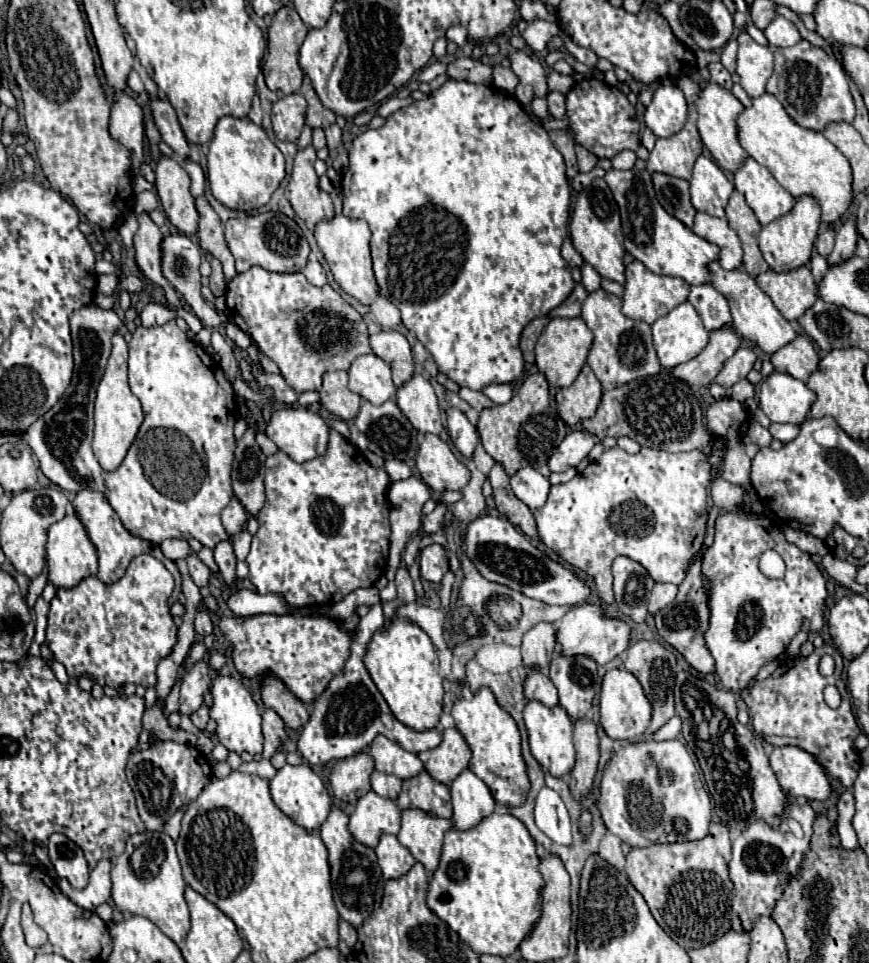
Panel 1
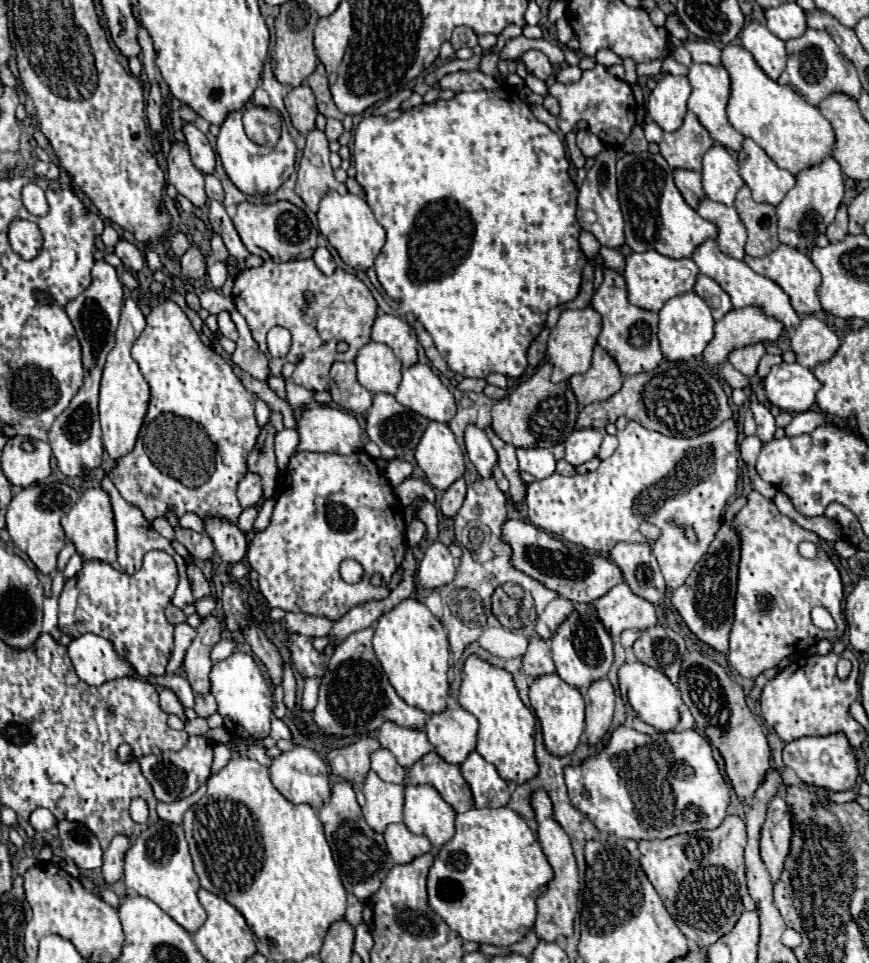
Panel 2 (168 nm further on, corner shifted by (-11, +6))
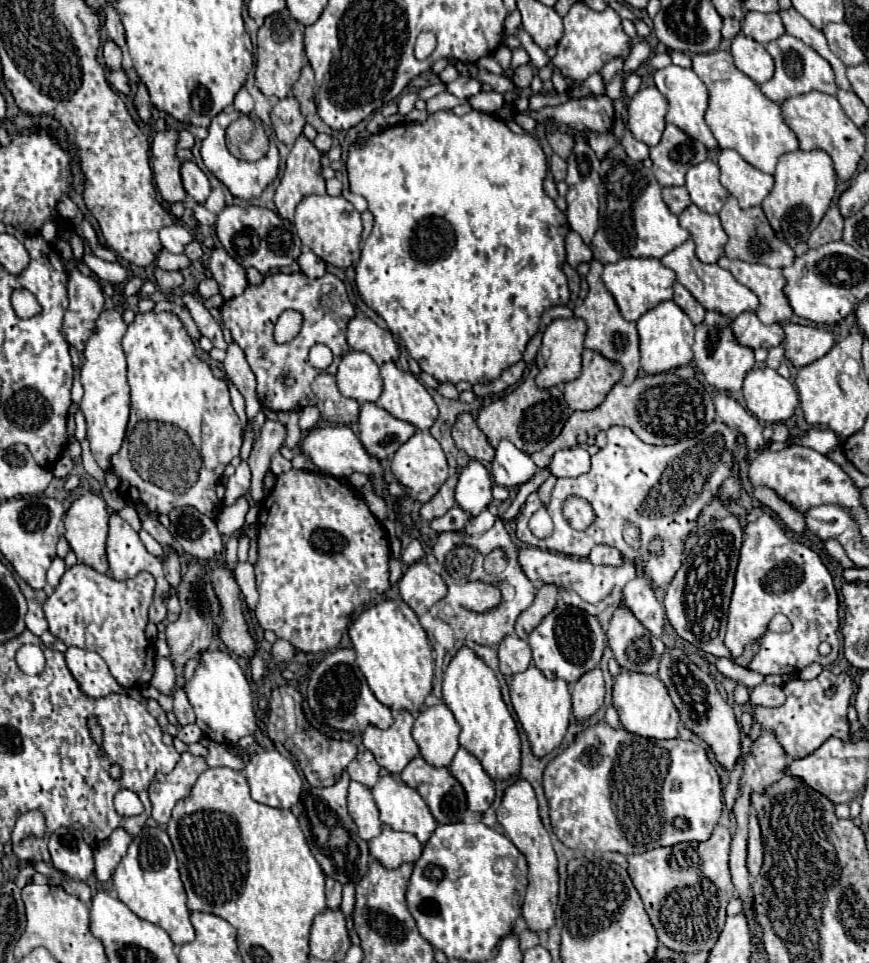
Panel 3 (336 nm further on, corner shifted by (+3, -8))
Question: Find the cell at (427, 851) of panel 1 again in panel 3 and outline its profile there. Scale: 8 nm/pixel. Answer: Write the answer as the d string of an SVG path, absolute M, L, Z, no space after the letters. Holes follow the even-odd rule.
M380 775L378 783L372 787L372 795L380 811L380 821L396 831L414 833L420 843L426 843L438 827L418 791L402 783L396 775Z

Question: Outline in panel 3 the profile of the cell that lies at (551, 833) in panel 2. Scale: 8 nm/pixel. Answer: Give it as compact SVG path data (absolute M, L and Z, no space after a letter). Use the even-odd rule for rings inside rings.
M518 779L504 789L500 807L496 809L496 821L502 825L504 835L524 853L528 861L528 887L522 905L522 917L532 931L548 931L554 925L554 909L558 901L558 861L550 843L550 835L544 829L538 815L538 801L532 785L526 779Z

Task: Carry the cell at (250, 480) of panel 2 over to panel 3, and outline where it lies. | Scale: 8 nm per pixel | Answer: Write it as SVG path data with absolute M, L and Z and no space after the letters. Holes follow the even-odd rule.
M242 461L236 467L236 473L226 483L226 501L224 507L232 505L240 495L246 495L250 491L250 467L246 461Z

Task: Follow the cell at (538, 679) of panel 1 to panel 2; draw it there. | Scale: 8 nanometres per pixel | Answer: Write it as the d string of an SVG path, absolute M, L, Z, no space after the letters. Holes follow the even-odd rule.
M534 635L524 655L524 673L532 679L544 677L548 673L556 673L556 665L552 661L552 649L548 641Z

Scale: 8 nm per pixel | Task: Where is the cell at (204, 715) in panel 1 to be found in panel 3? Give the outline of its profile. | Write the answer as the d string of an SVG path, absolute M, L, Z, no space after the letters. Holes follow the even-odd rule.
M178 687L178 689L174 691L172 699L174 699L174 715L176 715L178 723L180 723L180 725L194 723L194 721L196 721L196 717L194 717L194 709L192 709L190 701L186 699L186 693L184 693L182 687Z

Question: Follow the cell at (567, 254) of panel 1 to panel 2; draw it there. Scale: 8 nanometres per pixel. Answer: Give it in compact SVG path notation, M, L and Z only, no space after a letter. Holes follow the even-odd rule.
M582 231L582 233L580 233L580 249L582 249L582 253L584 253L588 259L592 259L592 257L598 255L600 243L596 241L596 237L594 237L592 233Z

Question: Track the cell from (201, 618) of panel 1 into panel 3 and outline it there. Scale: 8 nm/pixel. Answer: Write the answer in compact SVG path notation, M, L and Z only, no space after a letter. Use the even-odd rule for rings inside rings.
M168 549L168 553L166 553L164 575L172 587L178 587L178 583L180 583L180 555L174 549Z

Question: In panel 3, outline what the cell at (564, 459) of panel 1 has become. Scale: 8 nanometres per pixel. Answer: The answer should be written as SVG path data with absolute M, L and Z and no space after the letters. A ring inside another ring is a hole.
M582 447L562 449L550 463L550 473L556 477L580 477L586 471L590 471L590 455Z

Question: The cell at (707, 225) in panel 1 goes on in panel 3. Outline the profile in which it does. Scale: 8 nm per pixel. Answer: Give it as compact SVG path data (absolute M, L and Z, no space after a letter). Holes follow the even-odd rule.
M690 205L686 207L686 211L680 213L680 225L694 239L696 257L702 263L716 263L724 255L728 235L720 225L718 215L704 213L696 205Z

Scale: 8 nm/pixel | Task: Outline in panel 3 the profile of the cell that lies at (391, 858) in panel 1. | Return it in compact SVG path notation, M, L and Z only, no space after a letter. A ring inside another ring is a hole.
M386 825L382 827L382 833L368 843L368 847L370 855L388 869L394 869L402 863L416 863L422 853L422 845L418 843L416 835L394 831Z

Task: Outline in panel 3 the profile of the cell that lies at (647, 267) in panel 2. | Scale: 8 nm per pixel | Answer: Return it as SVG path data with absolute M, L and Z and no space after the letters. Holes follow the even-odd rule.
M626 257L626 259L618 259L616 263L604 265L602 281L606 289L614 295L622 315L628 321L638 321L640 315L654 309L658 303L672 299L672 283L676 281L676 275L672 269L664 267L654 257Z

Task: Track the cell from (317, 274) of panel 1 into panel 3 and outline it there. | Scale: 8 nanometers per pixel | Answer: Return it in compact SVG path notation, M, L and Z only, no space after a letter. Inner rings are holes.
M310 249L302 251L302 255L298 257L298 263L300 263L302 273L306 273L310 279L318 279L326 273L326 263L322 259L318 259Z

